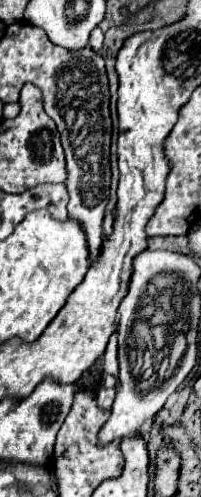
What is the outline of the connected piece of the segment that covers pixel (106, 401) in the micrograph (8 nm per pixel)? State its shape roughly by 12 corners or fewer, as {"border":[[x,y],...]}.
{"border":[[100,387],[98,405],[110,409],[116,389]]}

